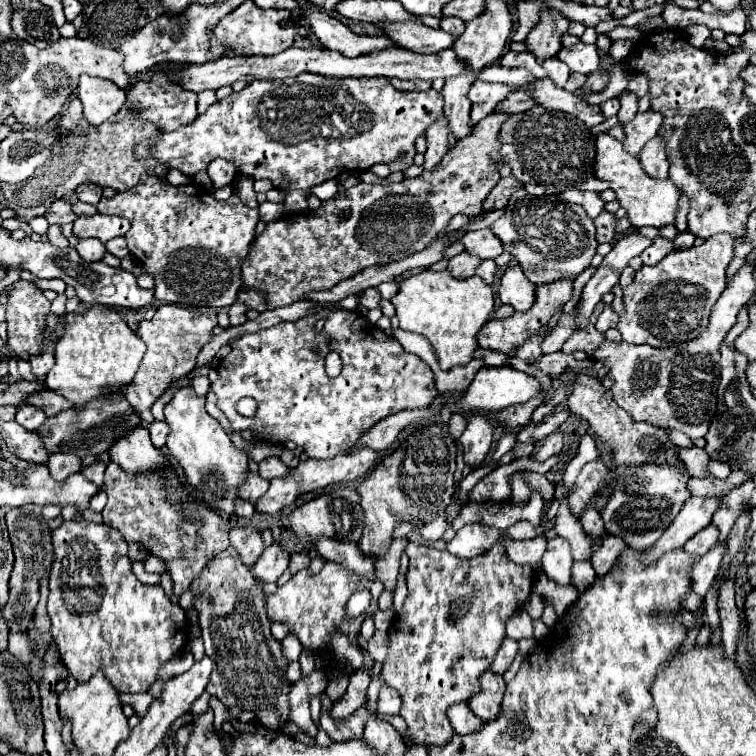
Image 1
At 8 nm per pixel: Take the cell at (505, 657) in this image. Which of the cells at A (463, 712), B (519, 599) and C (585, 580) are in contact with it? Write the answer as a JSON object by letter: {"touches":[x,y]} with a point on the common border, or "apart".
{"A":"apart","B":{"touches":[496,651]},"C":"apart"}

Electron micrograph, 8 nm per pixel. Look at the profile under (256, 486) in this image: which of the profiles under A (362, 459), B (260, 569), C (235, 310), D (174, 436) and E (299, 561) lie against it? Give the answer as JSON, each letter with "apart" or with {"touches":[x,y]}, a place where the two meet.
{"A":{"touches":[264,493]},"B":"apart","C":"apart","D":{"touches":[242,483]},"E":"apart"}

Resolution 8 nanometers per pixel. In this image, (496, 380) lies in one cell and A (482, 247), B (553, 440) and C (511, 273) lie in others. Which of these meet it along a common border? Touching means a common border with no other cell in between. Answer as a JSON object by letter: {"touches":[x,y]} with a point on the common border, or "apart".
{"A":"apart","B":"apart","C":"apart"}

